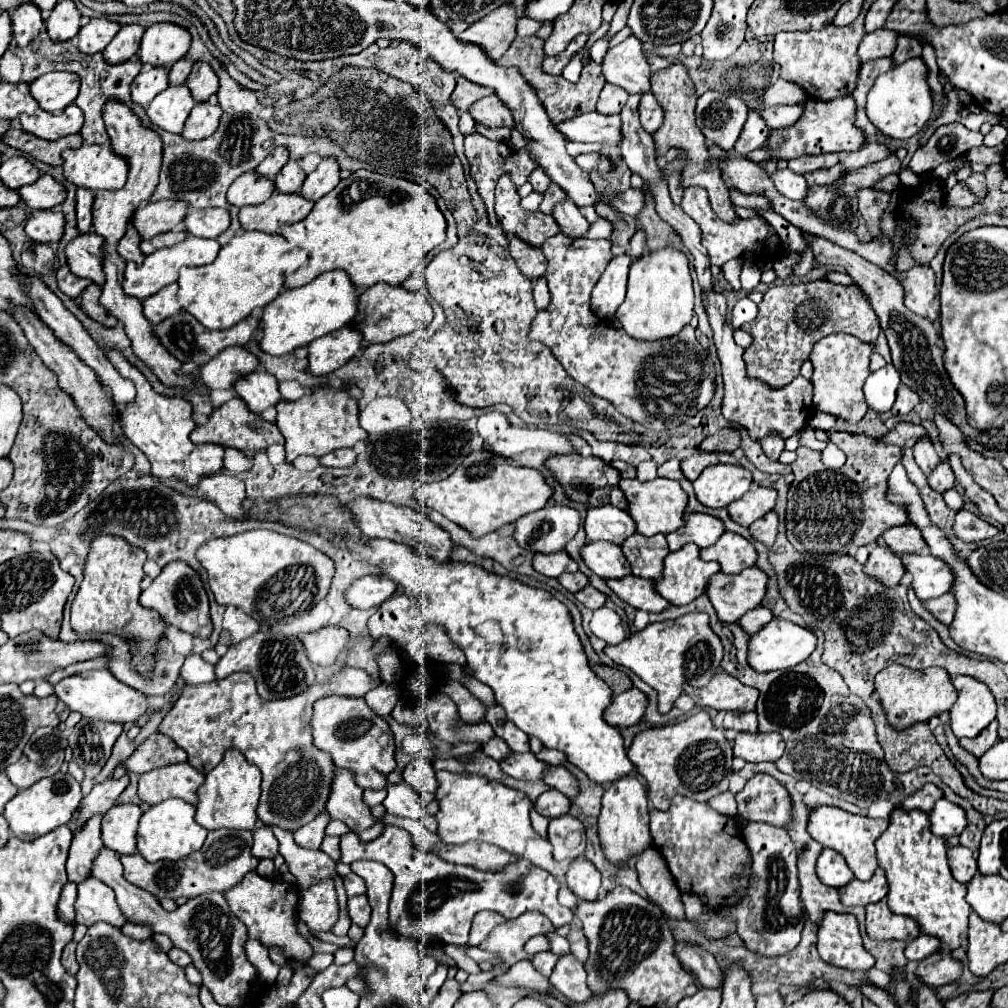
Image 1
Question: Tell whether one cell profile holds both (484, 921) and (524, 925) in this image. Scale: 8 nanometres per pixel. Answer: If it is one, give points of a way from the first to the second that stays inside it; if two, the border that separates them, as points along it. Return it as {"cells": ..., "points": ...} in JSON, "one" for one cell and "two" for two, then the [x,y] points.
{"cells":"two","points":[[479,946],[488,938],[494,928],[501,926],[507,921]]}

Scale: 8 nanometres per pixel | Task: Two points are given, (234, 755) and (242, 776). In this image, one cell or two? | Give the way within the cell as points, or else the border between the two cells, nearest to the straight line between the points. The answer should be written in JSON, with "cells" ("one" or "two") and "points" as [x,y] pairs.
{"cells":"one","points":[[238,773]]}

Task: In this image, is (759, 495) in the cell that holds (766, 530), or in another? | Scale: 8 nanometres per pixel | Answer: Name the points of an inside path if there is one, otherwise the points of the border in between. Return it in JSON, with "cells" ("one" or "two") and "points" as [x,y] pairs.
{"cells":"two","points":[[749,527],[750,524],[753,524],[756,520],[759,520],[762,516],[765,516],[768,512],[770,512],[770,510],[773,510]]}

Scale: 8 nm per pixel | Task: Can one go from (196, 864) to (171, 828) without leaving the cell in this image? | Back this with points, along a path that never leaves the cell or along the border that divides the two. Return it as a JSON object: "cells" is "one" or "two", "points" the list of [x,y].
{"cells":"two","points":[[137,853],[140,853],[148,862],[153,863],[160,860],[181,860],[202,848],[209,831]]}

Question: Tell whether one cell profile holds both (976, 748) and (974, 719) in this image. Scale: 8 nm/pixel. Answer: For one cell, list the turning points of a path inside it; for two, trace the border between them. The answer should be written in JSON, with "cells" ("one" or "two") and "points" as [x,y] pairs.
{"cells":"two","points":[[959,739],[964,739],[965,737],[969,739],[975,738],[988,724],[991,724],[996,719]]}

